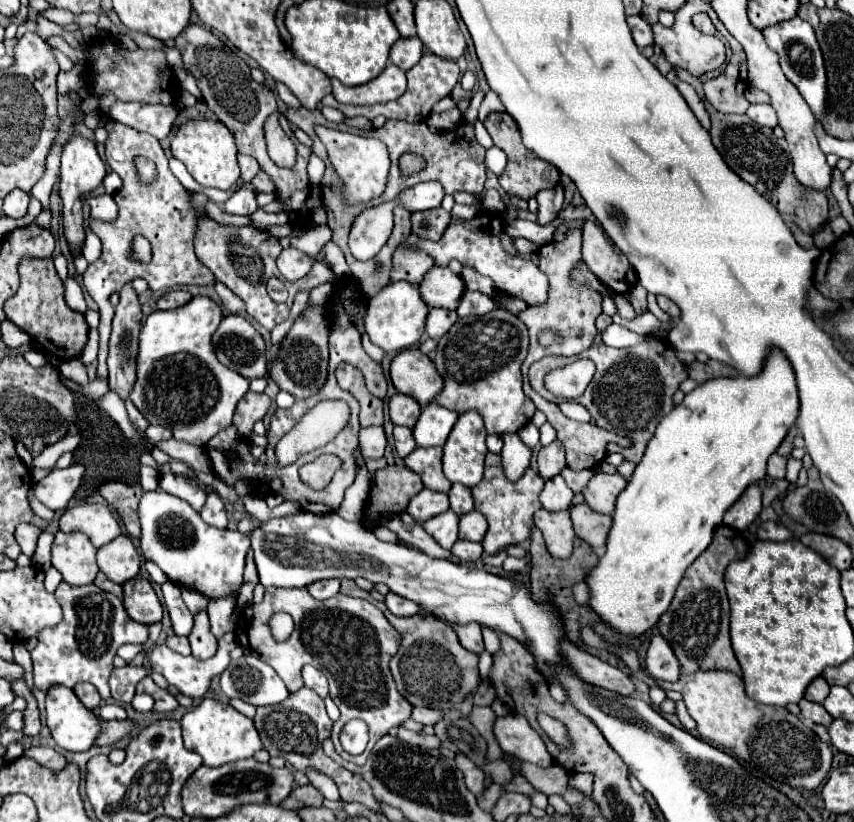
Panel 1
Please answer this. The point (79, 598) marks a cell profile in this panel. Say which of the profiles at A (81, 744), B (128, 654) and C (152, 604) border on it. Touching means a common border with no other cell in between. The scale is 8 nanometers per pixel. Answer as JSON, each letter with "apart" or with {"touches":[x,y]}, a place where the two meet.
{"A":{"touches":[60,685]},"B":{"touches":[126,644]},"C":{"touches":[130,616]}}

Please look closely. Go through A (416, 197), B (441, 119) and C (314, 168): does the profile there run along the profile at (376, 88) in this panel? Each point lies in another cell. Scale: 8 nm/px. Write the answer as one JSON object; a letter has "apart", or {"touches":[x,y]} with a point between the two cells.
{"A":"apart","B":"apart","C":"apart"}

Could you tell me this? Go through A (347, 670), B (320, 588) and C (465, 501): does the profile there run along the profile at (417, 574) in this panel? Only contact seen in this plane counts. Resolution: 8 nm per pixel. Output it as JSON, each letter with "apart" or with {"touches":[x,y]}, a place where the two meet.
{"A":{"touches":[285,587]},"B":{"touches":[322,580]},"C":"apart"}

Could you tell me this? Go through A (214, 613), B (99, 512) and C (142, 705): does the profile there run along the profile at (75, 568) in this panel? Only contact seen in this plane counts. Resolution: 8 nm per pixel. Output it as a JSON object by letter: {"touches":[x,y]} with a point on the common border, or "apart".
{"A":"apart","B":{"touches":[80,533]},"C":"apart"}

